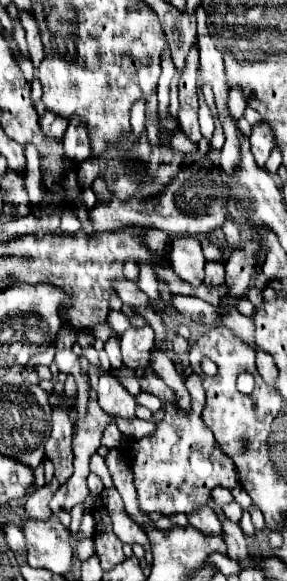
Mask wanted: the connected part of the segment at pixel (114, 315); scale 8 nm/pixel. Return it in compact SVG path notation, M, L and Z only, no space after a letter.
M112 310L109 314L109 321L113 330L120 336L120 329L132 328L129 317L122 311Z

